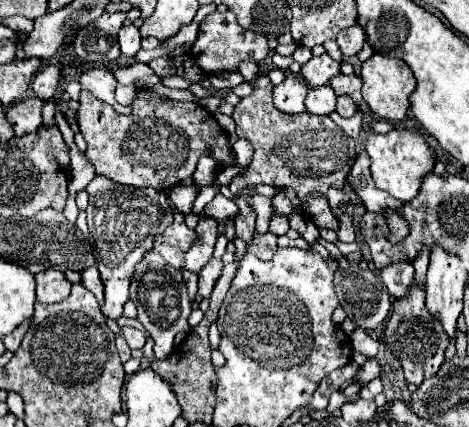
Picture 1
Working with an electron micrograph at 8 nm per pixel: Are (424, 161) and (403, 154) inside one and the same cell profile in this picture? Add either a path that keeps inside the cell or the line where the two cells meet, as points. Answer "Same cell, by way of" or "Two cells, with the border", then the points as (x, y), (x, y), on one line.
Same cell, by way of (414, 153)

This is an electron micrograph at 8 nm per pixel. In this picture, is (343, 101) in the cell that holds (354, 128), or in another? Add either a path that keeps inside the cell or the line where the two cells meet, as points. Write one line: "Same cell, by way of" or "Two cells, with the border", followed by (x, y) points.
Two cells, with the border (336, 111), (338, 112), (338, 114), (340, 114), (340, 116), (343, 116), (344, 118), (350, 118), (354, 116), (357, 110)

